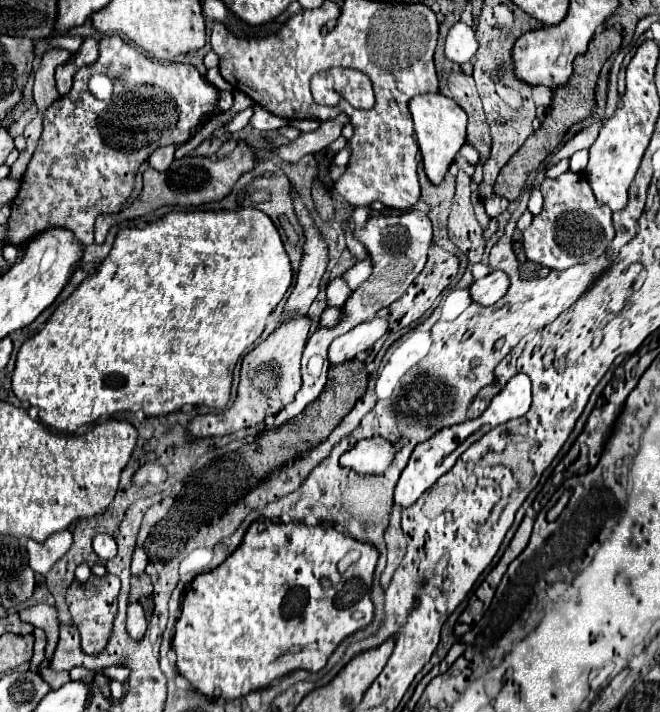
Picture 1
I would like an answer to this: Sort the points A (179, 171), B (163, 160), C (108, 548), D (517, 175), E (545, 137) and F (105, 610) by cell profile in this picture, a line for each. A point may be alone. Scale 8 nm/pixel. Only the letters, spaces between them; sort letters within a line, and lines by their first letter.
A
B
C
D E
F

